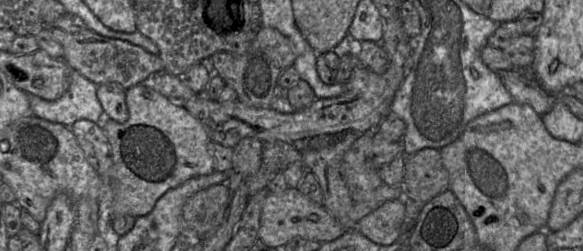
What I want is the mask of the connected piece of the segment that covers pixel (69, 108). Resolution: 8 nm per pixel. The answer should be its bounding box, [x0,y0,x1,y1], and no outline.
[28,70,103,127]

